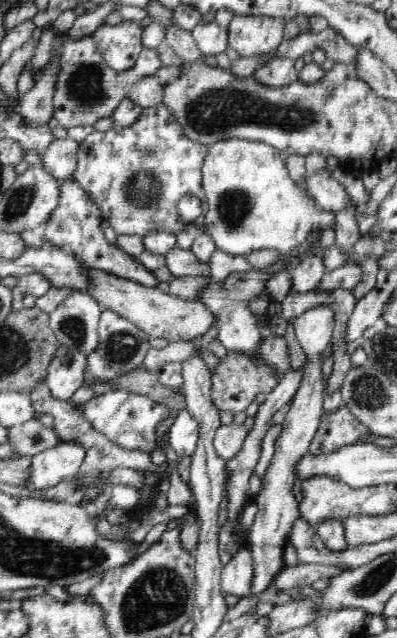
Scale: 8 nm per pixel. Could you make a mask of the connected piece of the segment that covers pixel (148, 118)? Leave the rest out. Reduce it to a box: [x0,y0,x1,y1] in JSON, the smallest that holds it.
[73,102,208,236]

